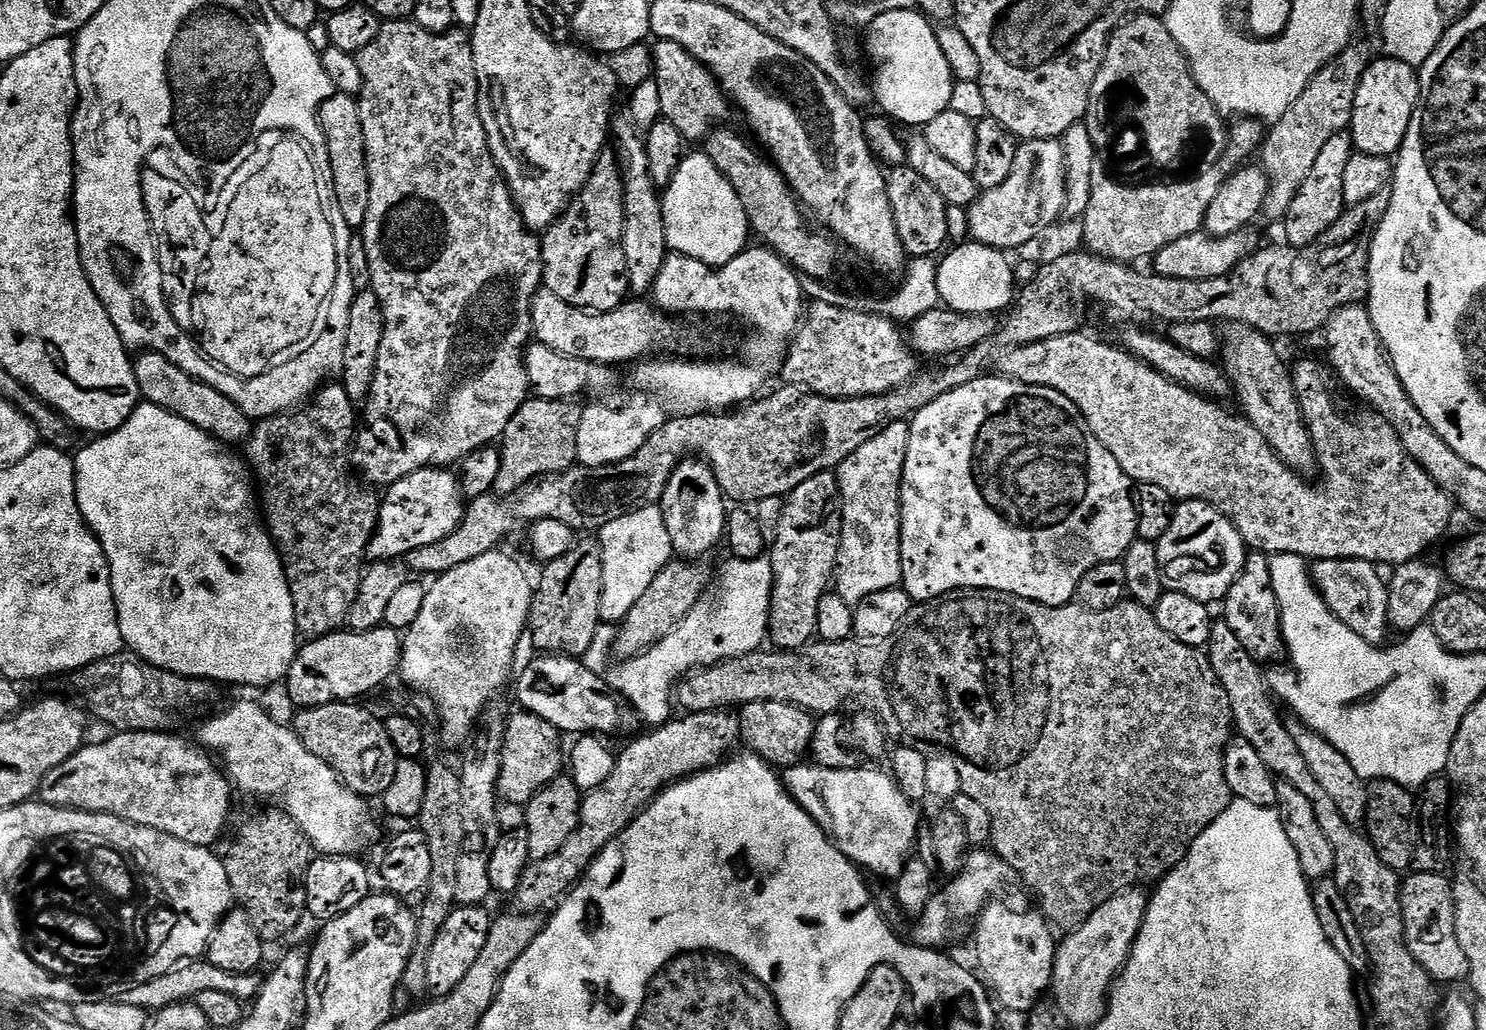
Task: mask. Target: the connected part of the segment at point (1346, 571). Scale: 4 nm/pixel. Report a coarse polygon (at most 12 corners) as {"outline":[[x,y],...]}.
{"outline":[[1365,560],[1310,575],[1326,606],[1373,646],[1390,633],[1388,585]]}

